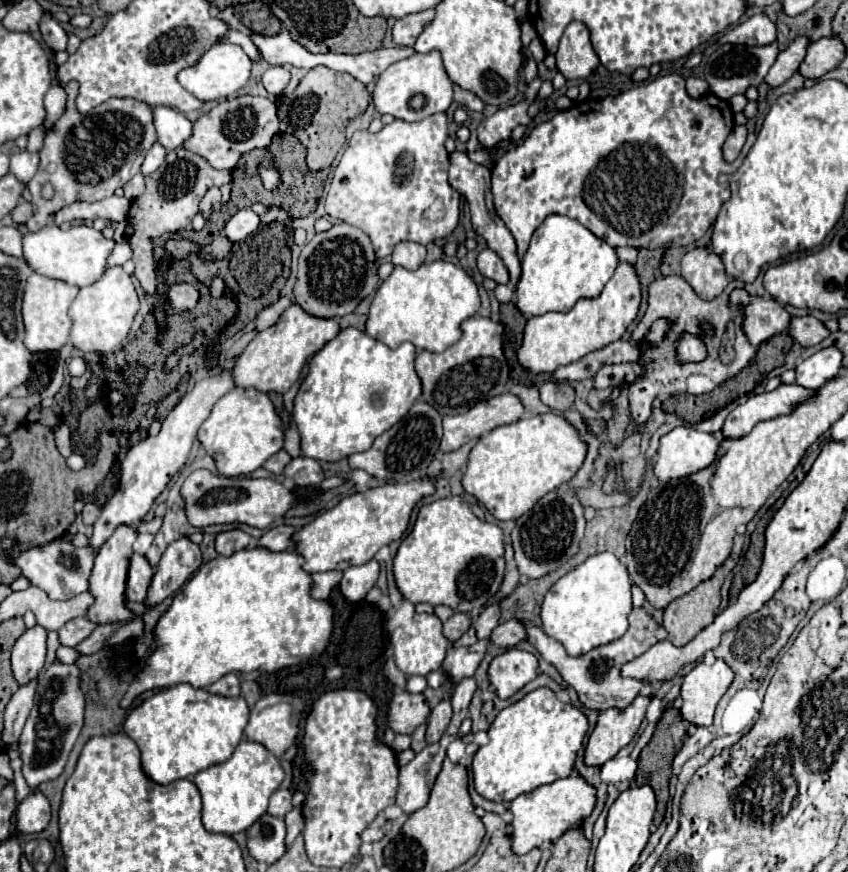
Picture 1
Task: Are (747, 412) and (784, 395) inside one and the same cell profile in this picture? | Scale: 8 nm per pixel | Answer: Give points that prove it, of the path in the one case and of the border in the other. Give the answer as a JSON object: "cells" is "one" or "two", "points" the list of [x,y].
{"cells":"one","points":[[765,410]]}

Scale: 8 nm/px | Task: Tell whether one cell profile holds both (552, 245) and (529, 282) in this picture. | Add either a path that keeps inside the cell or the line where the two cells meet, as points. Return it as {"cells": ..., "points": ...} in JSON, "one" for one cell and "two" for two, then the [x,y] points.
{"cells":"one","points":[[531,262]]}

